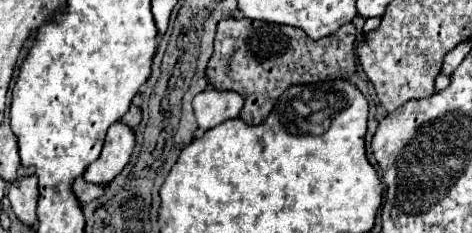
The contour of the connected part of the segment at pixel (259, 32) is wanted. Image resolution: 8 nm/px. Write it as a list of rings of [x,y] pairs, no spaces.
[[[224,19],[216,27],[214,53],[206,67],[208,85],[216,91],[236,91],[244,97],[240,119],[260,125],[290,85],[310,85],[332,79],[350,81],[356,75],[356,27],[342,25],[336,33],[312,41],[302,29],[252,19]]]

